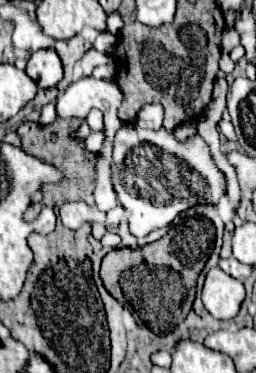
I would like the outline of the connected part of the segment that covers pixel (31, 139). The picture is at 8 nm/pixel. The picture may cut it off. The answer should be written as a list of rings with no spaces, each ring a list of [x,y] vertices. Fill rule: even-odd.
[[[57,117],[55,123],[49,125],[41,125],[37,121],[33,123],[21,123],[17,133],[19,137],[25,135],[25,153],[33,153],[41,159],[45,159],[47,163],[57,165],[59,169],[63,169],[63,181],[55,183],[55,185],[45,185],[41,187],[43,191],[43,203],[49,203],[51,209],[55,209],[55,213],[59,211],[59,205],[65,201],[85,201],[87,205],[93,205],[93,189],[95,189],[95,155],[91,155],[85,149],[85,139],[69,139],[67,131],[75,131],[79,129],[81,121],[75,119],[61,119]],[[53,135],[57,135],[57,139],[51,139]]]

